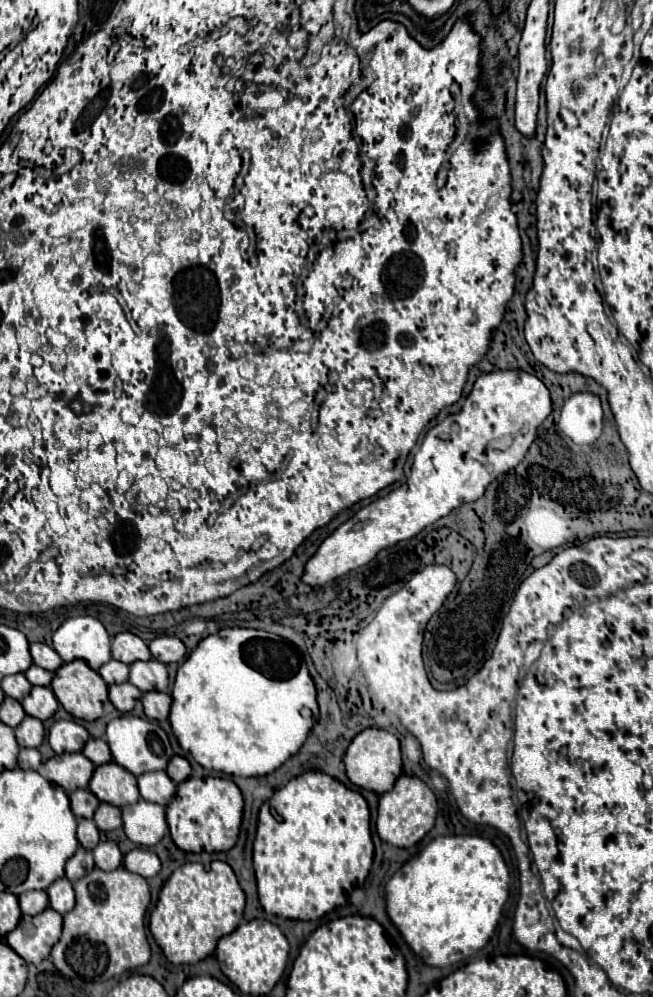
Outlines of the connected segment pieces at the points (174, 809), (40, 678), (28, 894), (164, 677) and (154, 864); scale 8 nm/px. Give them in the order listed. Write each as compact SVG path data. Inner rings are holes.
M205 777L187 779L167 805L167 825L175 845L187 853L227 851L235 845L243 817L243 795L231 779Z
M31 665L29 671L25 673L25 677L29 679L31 685L43 685L43 687L49 687L51 685L51 679L53 679L53 673L47 671L47 669L41 669L37 665Z
M25 891L19 895L21 911L27 915L39 915L49 905L47 891Z
M157 659L135 661L131 665L129 681L143 693L147 693L147 691L167 691L167 685L169 685L167 667Z
M137 847L137 849L129 851L125 855L123 863L125 863L125 867L129 871L133 871L133 873L145 877L145 879L155 877L159 873L159 869L161 869L159 857L151 849L143 849L143 847Z

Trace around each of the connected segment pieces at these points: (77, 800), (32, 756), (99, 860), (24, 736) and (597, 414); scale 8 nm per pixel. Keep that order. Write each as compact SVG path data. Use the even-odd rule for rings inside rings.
M89 789L73 791L73 793L69 793L69 799L71 799L71 809L73 809L75 817L91 819L95 809L99 807L99 799Z
M21 749L21 753L19 753L21 769L39 769L39 765L41 765L39 749Z
M107 841L107 843L99 843L95 849L93 849L93 857L95 857L95 865L103 871L113 871L121 865L121 851L115 843Z
M25 717L17 727L15 727L15 737L21 747L39 747L45 737L43 723L35 717Z
M575 393L561 407L559 429L577 445L591 445L603 429L603 411L597 395Z

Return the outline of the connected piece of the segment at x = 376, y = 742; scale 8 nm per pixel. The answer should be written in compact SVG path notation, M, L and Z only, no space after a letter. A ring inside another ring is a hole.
M365 729L361 731L349 745L347 755L343 759L347 777L353 785L373 791L373 793L385 793L393 789L393 783L403 773L401 771L401 747L399 739L383 729Z

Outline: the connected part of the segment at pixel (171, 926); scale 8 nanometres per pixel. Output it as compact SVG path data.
M185 863L163 885L159 903L149 919L149 929L173 965L199 963L215 951L221 937L237 929L245 904L245 893L227 863Z

